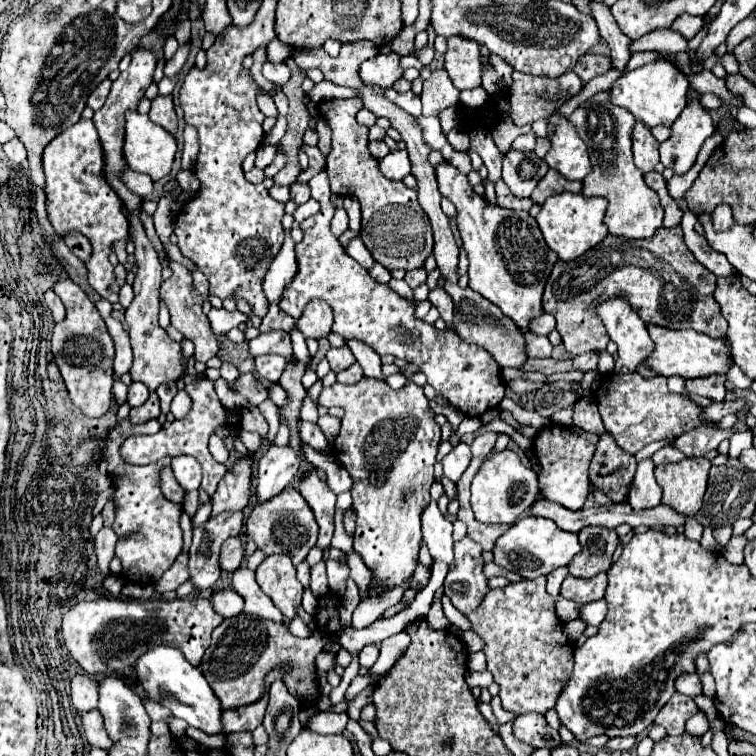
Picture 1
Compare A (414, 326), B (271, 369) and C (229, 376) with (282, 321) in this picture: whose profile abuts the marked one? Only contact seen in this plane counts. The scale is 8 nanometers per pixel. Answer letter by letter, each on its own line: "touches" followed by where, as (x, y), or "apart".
A: touches (286, 312)
B: apart
C: apart

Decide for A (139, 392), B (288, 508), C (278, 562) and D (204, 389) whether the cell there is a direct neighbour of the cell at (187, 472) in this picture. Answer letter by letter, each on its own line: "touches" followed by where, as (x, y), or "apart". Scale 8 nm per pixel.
A: apart
B: apart
C: apart
D: touches (198, 463)

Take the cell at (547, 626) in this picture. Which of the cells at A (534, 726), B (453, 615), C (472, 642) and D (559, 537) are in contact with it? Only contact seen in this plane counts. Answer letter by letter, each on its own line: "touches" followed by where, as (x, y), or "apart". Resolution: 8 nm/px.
A: touches (531, 712)
B: touches (470, 622)
C: touches (480, 637)
D: touches (535, 577)

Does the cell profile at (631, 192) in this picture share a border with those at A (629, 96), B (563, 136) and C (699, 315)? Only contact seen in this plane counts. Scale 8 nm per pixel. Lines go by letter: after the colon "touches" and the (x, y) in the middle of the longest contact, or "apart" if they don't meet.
A: touches (620, 106)
B: touches (584, 145)
C: touches (634, 238)

